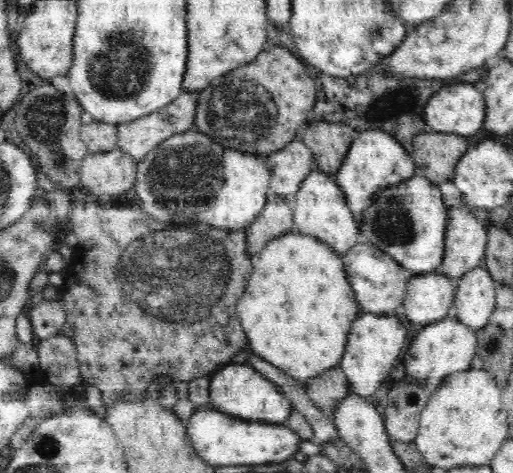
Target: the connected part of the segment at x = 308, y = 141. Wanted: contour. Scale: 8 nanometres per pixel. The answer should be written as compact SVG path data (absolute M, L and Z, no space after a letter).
M316 121L305 125L303 142L309 148L319 171L334 176L349 153L352 142L360 136L347 124Z

